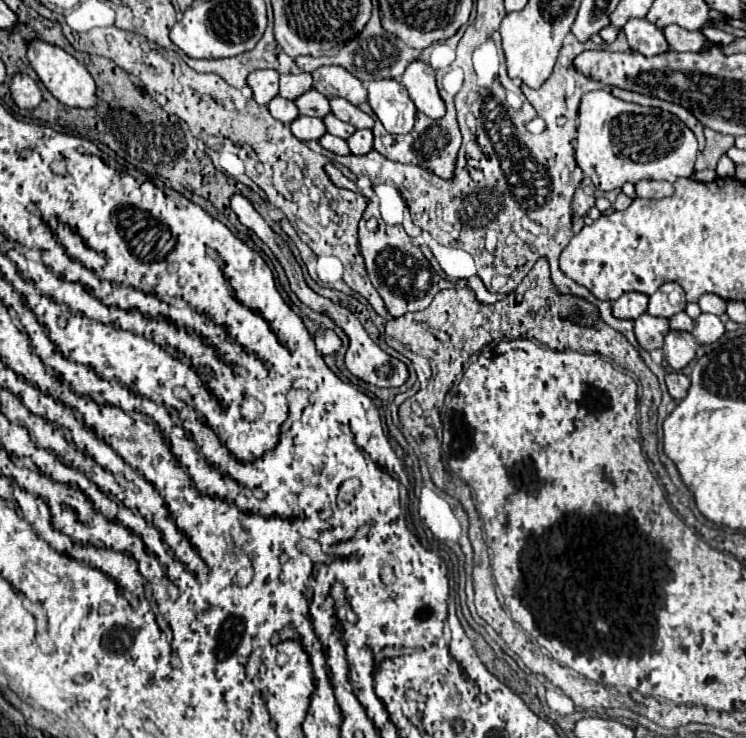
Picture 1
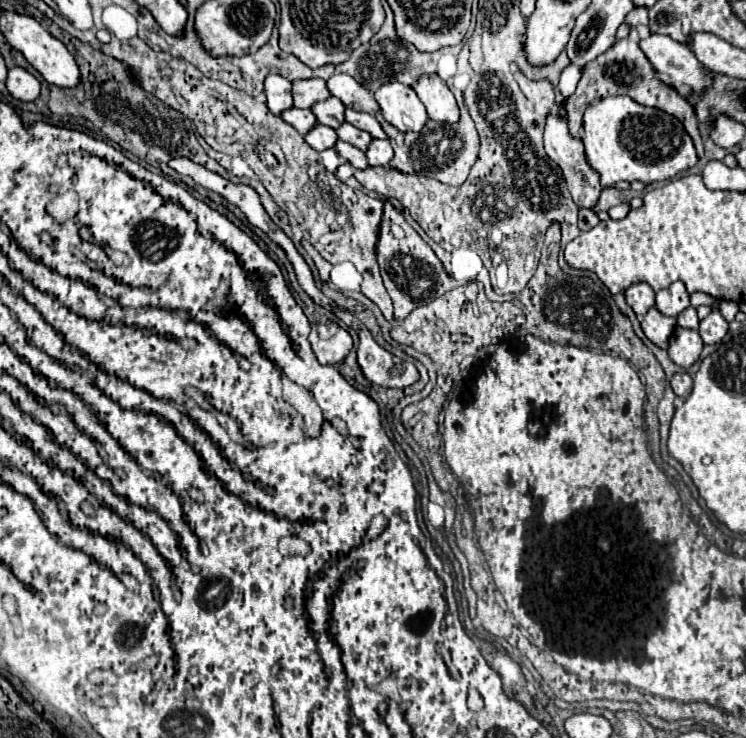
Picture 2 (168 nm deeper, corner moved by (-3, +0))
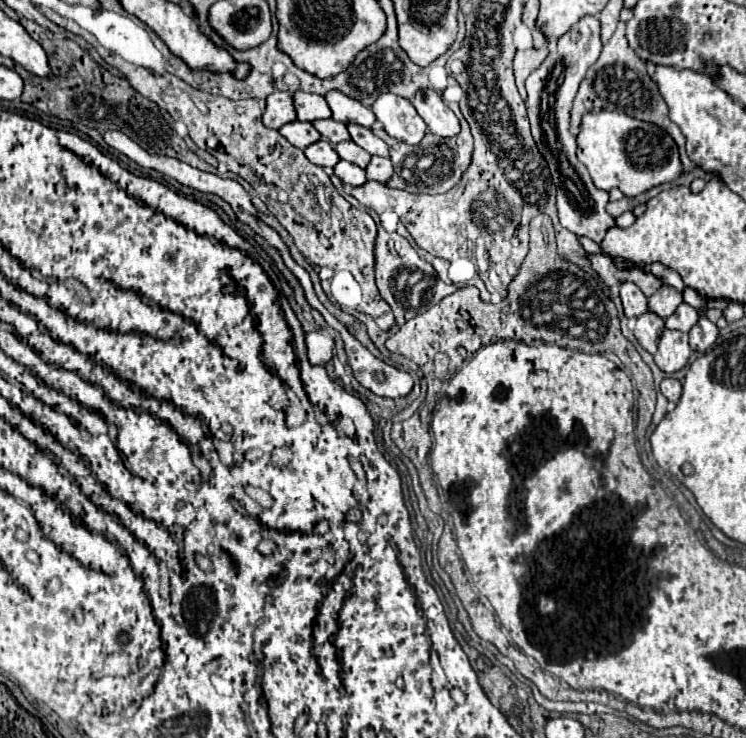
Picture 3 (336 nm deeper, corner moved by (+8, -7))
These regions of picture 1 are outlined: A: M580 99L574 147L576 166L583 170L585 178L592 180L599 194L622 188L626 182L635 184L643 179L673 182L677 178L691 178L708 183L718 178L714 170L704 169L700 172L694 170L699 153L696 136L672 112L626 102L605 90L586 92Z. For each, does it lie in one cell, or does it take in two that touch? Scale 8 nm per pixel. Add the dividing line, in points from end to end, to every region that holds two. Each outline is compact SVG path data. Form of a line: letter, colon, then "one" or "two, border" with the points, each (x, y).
A: one

